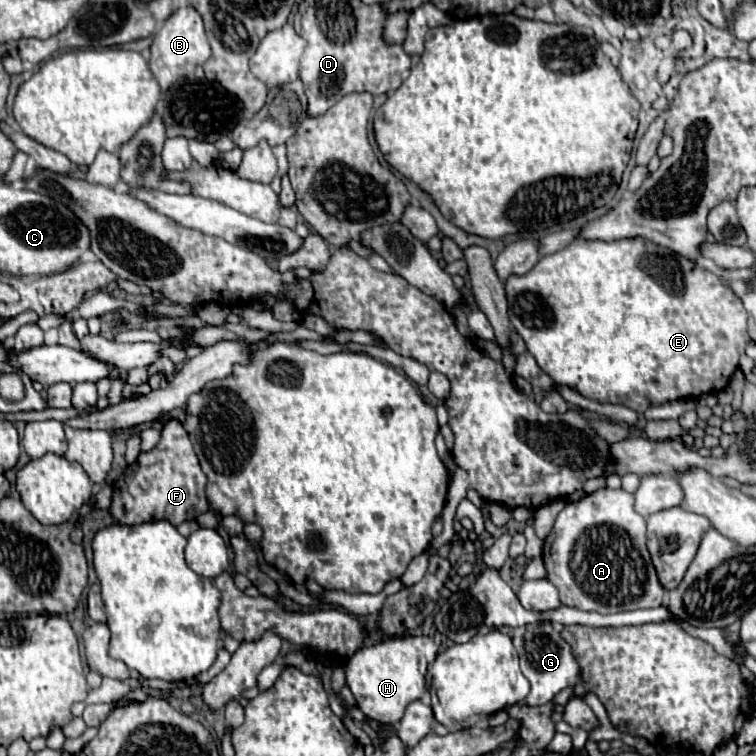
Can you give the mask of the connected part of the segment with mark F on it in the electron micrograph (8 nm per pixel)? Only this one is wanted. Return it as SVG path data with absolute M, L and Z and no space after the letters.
M168 419L162 427L160 443L138 455L136 463L128 465L124 473L116 477L112 483L112 505L110 513L120 525L142 525L148 521L170 521L178 527L182 521L196 519L200 513L206 513L206 475L200 469L198 457L192 449L188 433L178 419Z

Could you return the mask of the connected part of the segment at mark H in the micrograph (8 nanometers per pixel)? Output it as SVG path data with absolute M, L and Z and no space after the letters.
M404 635L400 639L388 639L370 647L362 647L358 649L344 666L346 671L346 685L350 687L350 691L354 693L354 699L360 707L360 711L368 717L374 719L378 723L398 723L404 715L404 709L410 701L420 699L422 693L426 690L425 675L430 663L435 661L439 651L439 645L436 644L433 638L429 636Z

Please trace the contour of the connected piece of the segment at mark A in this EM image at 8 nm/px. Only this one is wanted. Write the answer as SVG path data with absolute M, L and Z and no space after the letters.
M598 489L580 501L570 501L556 517L554 529L544 541L544 565L548 581L560 591L560 601L568 607L582 611L596 611L602 615L660 607L664 601L664 589L658 583L654 565L646 549L646 523L644 517L634 511L634 495L622 489Z

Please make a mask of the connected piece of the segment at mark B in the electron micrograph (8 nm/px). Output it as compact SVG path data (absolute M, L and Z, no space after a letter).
M182 7L176 13L172 13L154 35L154 43L150 49L152 49L150 69L156 75L162 89L168 89L180 77L194 73L196 65L202 65L210 57L210 43L206 39L206 31L198 11L194 7Z

